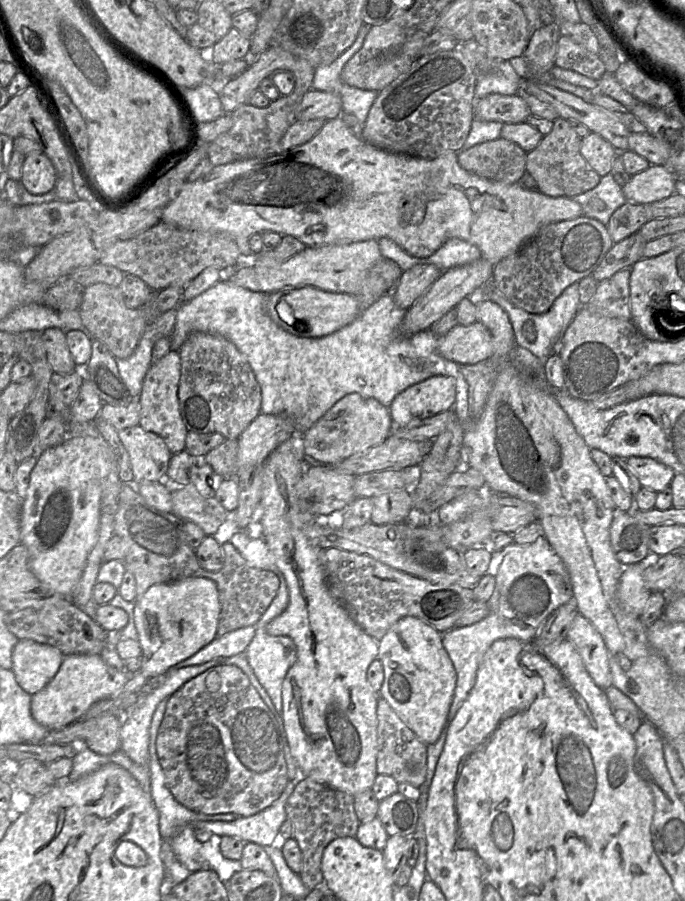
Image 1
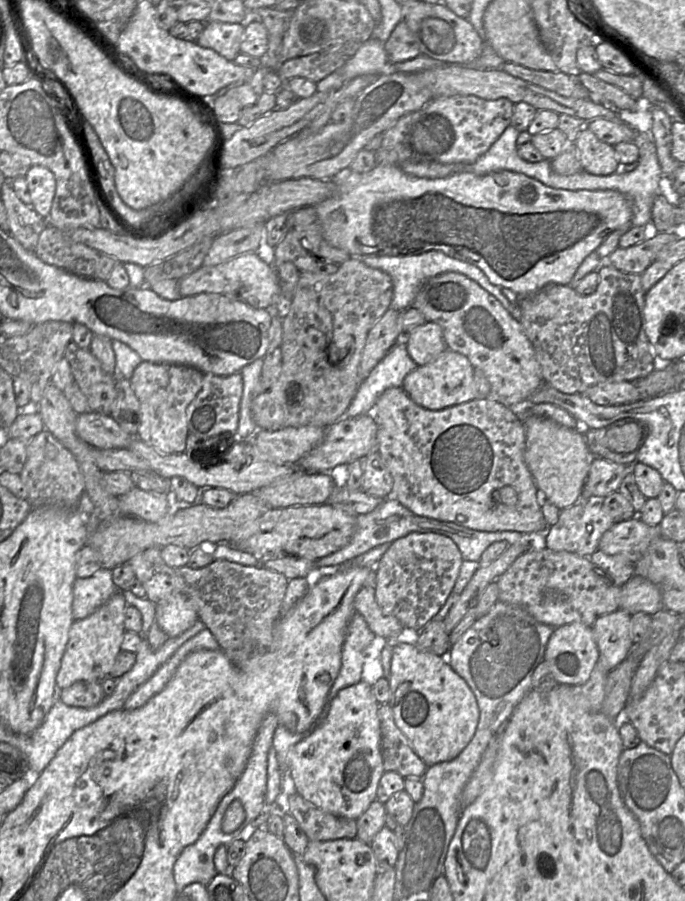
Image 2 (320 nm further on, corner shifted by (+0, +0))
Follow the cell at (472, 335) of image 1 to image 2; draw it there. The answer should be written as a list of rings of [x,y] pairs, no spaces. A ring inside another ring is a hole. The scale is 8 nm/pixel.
[[[426,322],[403,335],[409,356],[418,366],[423,366],[447,349],[443,330],[435,322]]]

